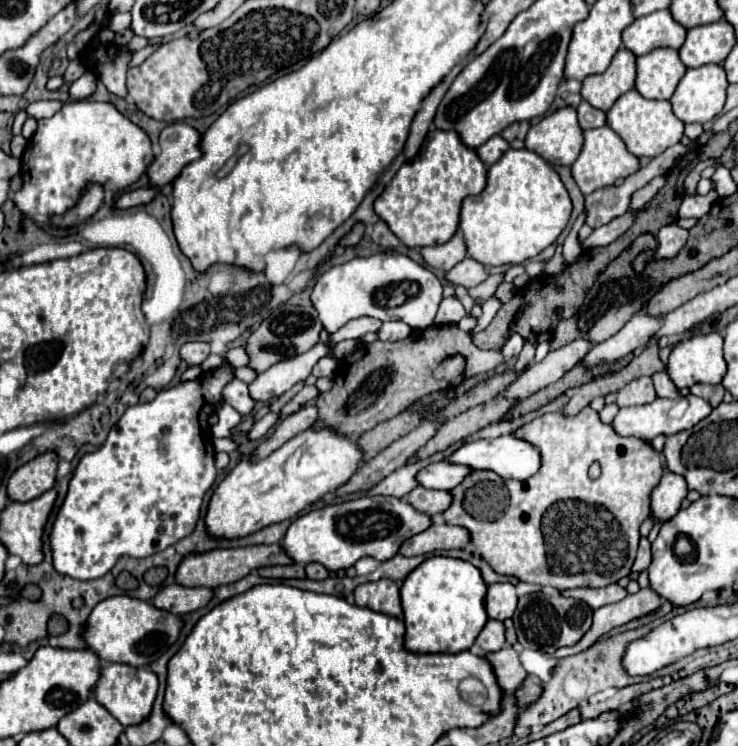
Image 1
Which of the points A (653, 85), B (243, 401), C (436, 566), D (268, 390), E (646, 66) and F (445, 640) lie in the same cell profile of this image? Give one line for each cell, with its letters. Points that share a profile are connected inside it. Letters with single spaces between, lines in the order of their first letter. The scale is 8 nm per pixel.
A E
B
C F
D

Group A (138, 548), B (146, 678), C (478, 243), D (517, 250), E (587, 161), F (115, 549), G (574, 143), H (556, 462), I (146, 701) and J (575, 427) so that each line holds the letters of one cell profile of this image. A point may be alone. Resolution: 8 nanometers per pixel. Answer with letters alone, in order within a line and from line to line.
A F
B I
C D
E
G
H J

